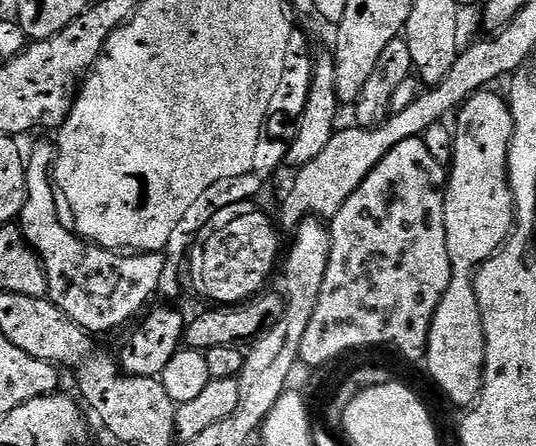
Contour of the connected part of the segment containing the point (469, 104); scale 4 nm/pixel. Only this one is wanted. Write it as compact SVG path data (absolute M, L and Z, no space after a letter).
M484 90L464 101L458 109L453 135L455 149L449 165L447 191L445 192L445 242L449 246L452 277L449 290L441 298L437 306L437 314L433 314L433 322L427 339L427 372L435 379L435 384L455 404L466 410L475 403L483 385L483 367L485 366L485 330L481 310L475 293L473 273L491 256L494 256L511 235L515 227L515 196L511 193L511 181L507 175L507 155L511 149L511 139L515 133L515 123L511 113L511 105L503 100L495 90Z

